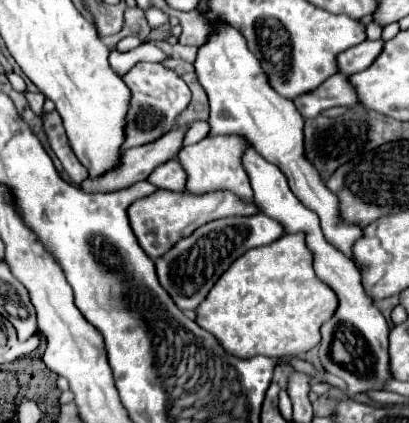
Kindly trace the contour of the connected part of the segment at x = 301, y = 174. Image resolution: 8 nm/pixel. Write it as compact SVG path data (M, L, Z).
M211 17L209 25L213 27L211 35L207 37L207 43L203 43L195 57L195 73L209 97L211 105L211 117L209 135L245 135L249 143L271 163L279 165L281 171L289 179L289 187L297 195L297 199L313 209L319 219L325 237L337 245L347 257L351 257L351 247L357 237L361 237L361 227L357 225L345 225L341 219L337 219L337 197L329 193L325 183L321 181L319 173L305 161L303 155L303 117L295 109L293 101L287 97L281 97L267 81L267 75L263 73L257 57L249 51L247 39L241 31L231 27L229 23Z

